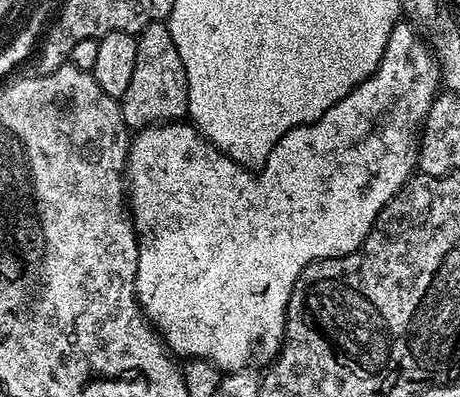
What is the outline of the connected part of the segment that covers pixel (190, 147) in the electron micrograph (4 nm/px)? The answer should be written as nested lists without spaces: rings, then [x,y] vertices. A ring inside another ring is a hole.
[[[398,22],[393,26],[393,33],[387,42],[387,50],[383,50],[381,67],[376,68],[355,90],[351,90],[347,98],[335,102],[335,106],[331,106],[331,110],[327,110],[327,114],[323,114],[314,124],[303,124],[299,128],[290,130],[275,146],[275,150],[271,150],[265,167],[256,174],[242,168],[229,156],[223,155],[189,122],[153,124],[149,128],[140,129],[130,139],[125,171],[127,208],[131,213],[133,231],[137,233],[137,273],[133,285],[142,312],[149,319],[149,323],[157,329],[166,348],[174,357],[207,360],[214,367],[225,372],[240,372],[241,369],[250,367],[249,359],[253,356],[253,347],[256,344],[263,355],[269,356],[268,358],[276,357],[281,350],[281,339],[285,337],[287,302],[291,298],[291,290],[301,271],[315,260],[346,256],[357,249],[373,229],[375,218],[381,213],[383,206],[387,206],[393,195],[403,185],[409,183],[414,175],[419,164],[419,137],[423,121],[431,110],[433,99],[437,97],[440,84],[441,70],[428,43],[422,39],[412,24]]]

